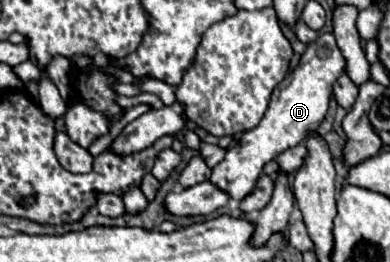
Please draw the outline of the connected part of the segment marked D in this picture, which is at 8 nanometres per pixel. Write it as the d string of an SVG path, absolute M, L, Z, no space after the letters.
M332 32L320 34L318 40L308 44L298 66L272 90L268 110L262 116L260 124L244 132L240 142L228 148L226 158L212 168L210 182L216 182L216 186L220 186L236 200L248 196L266 162L274 160L280 152L300 144L310 132L318 128L318 124L326 116L328 102L332 96L332 86L344 72L346 72L346 60L336 44L334 34Z

